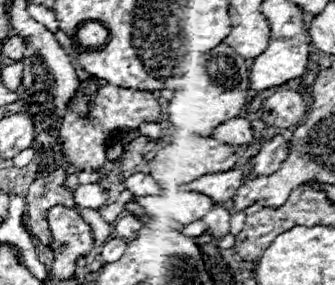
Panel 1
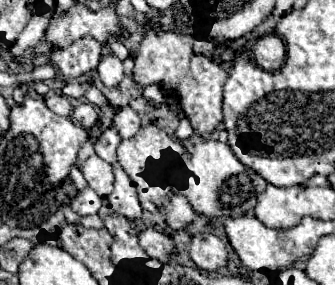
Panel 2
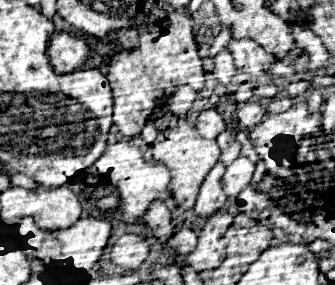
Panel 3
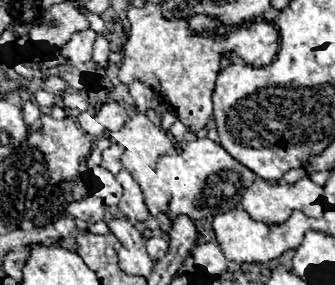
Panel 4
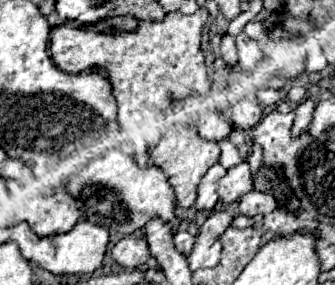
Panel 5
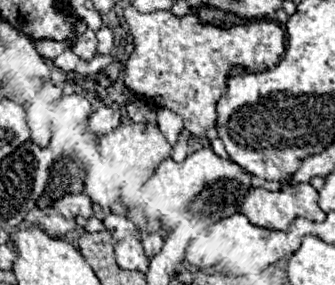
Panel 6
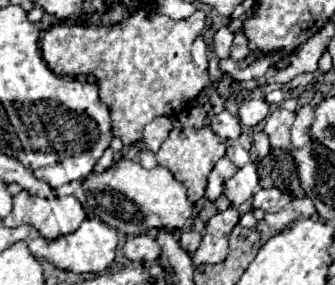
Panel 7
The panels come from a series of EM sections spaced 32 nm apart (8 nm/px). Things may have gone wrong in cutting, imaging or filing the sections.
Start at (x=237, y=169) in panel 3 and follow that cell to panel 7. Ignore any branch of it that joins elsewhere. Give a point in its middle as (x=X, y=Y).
(x=239, y=188)

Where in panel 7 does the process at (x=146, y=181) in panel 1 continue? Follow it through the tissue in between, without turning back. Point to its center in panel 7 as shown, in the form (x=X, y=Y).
(x=224, y=124)

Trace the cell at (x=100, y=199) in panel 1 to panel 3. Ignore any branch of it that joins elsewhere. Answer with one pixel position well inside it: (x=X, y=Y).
(x=224, y=69)

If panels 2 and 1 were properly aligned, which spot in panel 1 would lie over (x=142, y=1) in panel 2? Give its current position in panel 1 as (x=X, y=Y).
(x=22, y=155)

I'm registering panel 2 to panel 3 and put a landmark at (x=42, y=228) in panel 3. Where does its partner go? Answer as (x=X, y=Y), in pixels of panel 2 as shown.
(x=292, y=228)

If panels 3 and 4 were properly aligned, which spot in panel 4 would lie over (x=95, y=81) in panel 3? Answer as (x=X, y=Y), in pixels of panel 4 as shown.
(x=229, y=73)

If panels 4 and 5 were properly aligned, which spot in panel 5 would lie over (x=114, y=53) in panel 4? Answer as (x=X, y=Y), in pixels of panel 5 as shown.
(x=215, y=58)

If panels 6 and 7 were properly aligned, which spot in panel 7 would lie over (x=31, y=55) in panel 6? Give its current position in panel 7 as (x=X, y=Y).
(x=295, y=59)

